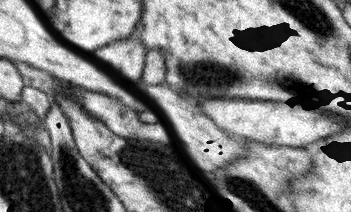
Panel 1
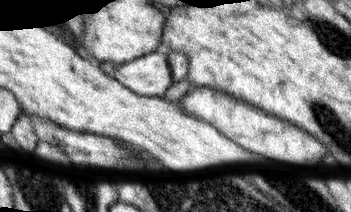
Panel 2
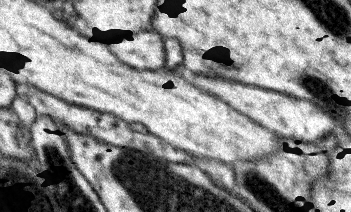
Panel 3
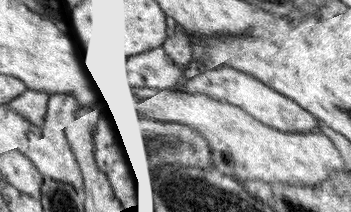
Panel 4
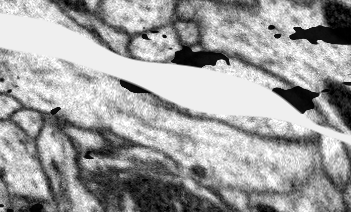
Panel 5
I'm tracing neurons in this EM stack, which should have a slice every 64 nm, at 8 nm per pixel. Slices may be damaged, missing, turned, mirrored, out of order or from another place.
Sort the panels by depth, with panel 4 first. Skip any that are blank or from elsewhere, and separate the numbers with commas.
4, 5, 2, 3, 1

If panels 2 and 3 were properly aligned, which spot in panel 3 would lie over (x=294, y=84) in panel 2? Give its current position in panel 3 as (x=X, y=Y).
(x=295, y=68)

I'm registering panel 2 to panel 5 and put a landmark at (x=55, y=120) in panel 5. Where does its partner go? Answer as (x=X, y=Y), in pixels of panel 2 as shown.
(x=56, y=130)

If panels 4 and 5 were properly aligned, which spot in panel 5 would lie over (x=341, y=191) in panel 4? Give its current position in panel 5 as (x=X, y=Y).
(x=327, y=209)

